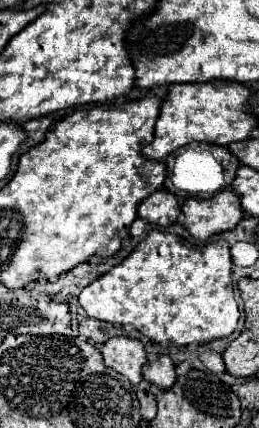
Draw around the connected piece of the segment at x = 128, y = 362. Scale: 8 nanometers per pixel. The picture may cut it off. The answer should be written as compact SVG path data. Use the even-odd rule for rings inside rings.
M112 337L102 345L104 365L128 377L132 383L142 379L142 365L146 363L144 345L132 337Z

